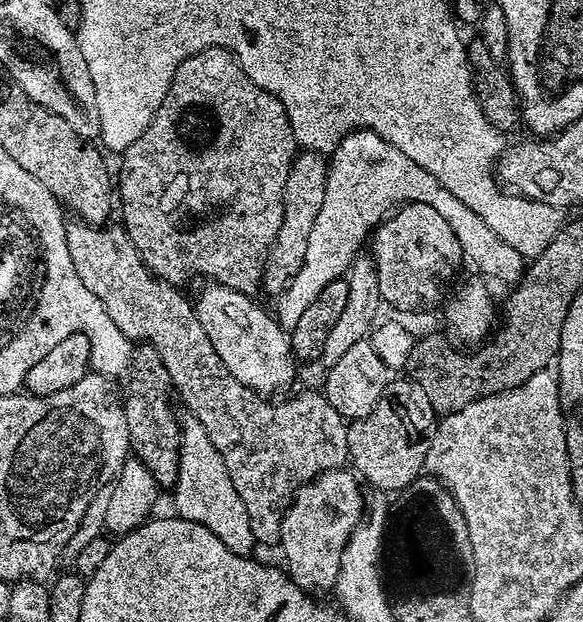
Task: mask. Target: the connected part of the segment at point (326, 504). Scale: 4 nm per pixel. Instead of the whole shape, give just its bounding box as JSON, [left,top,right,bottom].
[279,471,365,593]

